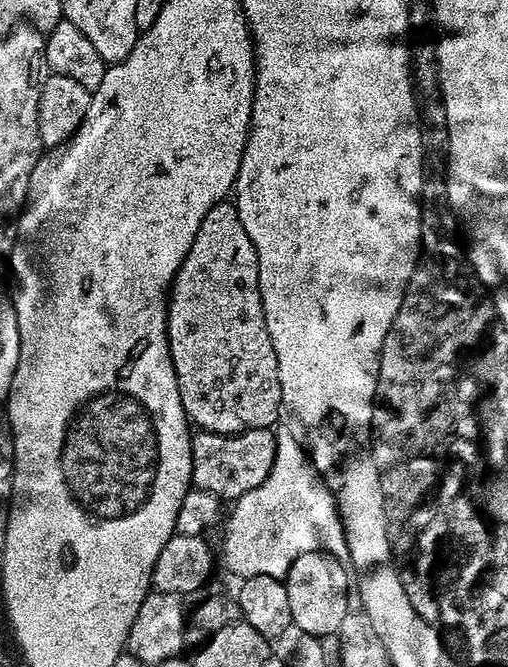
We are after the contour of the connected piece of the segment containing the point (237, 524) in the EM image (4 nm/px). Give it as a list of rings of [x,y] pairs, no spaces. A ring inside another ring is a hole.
[[[277,427],[274,466],[262,486],[254,486],[250,494],[242,494],[231,505],[228,526],[224,530],[224,564],[236,578],[266,574],[266,578],[283,580],[288,575],[294,558],[311,552],[329,552],[339,564],[351,565],[350,550],[344,537],[344,527],[336,509],[336,499],[326,482],[317,474],[311,458],[304,451],[303,444],[296,439],[291,427]]]

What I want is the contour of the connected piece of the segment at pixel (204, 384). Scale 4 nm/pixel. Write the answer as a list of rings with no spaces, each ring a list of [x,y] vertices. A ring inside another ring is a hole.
[[[225,202],[216,204],[202,218],[202,226],[198,226],[198,234],[178,270],[178,274],[172,279],[170,299],[168,302],[168,349],[174,366],[174,374],[178,380],[178,394],[182,398],[182,406],[189,421],[197,429],[205,432],[217,432],[223,436],[232,436],[235,432],[245,432],[251,428],[272,428],[279,416],[282,416],[280,402],[280,383],[278,382],[278,358],[274,354],[274,346],[270,342],[270,334],[266,330],[266,318],[264,307],[260,301],[260,283],[258,282],[258,258],[254,250],[254,242],[246,234],[242,222],[238,218],[238,210],[235,203]]]

